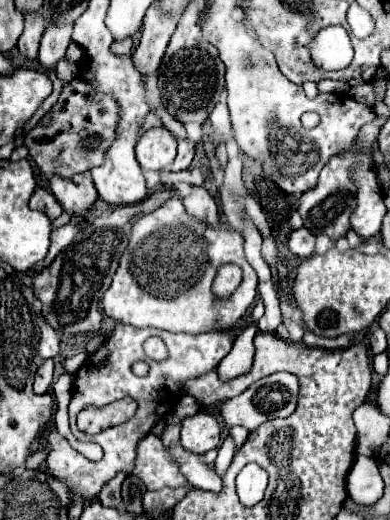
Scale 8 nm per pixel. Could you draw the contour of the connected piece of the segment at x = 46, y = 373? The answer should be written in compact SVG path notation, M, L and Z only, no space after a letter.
M48 359L40 365L36 379L34 379L34 391L36 393L48 393L50 385L52 385L52 373L54 373L54 361Z

